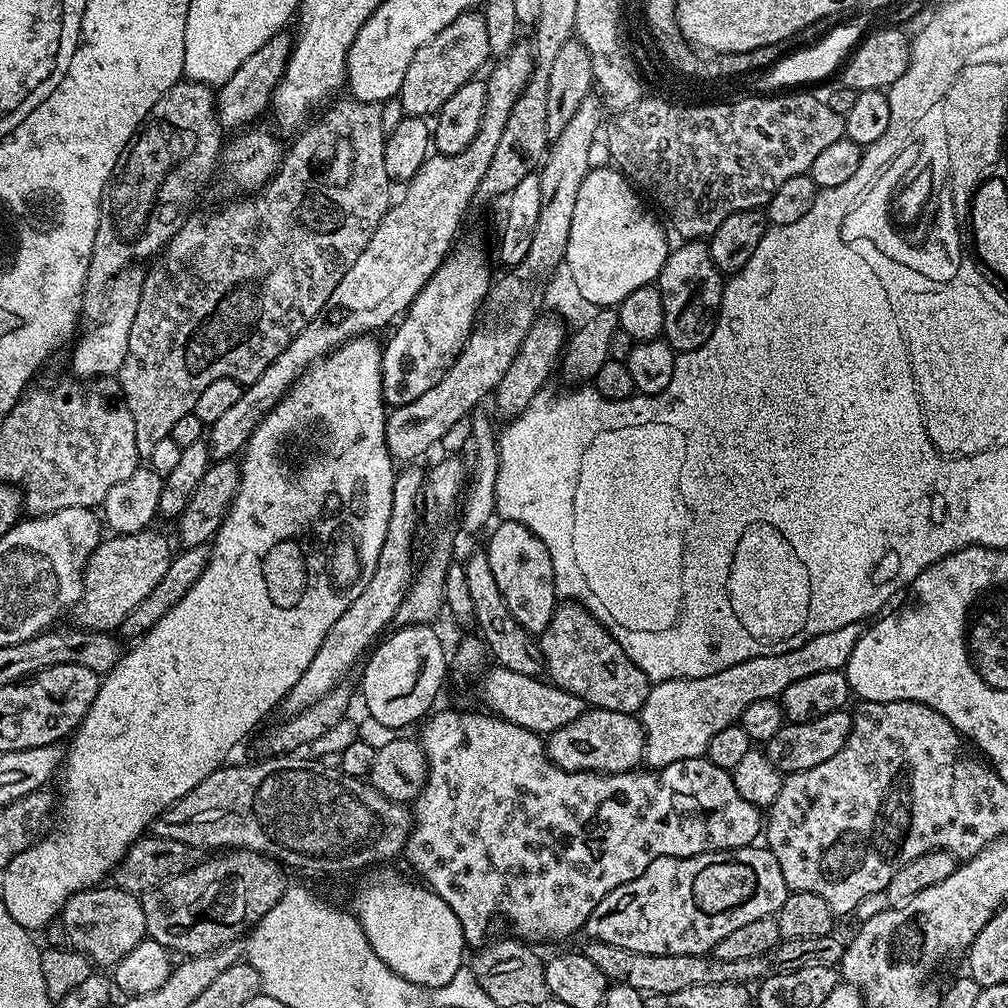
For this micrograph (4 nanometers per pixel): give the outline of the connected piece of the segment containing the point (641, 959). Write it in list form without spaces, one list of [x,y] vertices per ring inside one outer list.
[[[589,939],[588,945],[582,948],[586,958],[602,970],[612,984],[625,984],[641,994],[657,996],[658,994],[674,994],[678,990],[686,990],[690,986],[703,984],[743,984],[751,985],[769,975],[770,960],[768,956],[758,958],[742,958],[739,962],[726,962],[716,959],[715,955],[705,954],[638,954],[638,950],[622,950],[622,946],[610,946],[610,942]]]

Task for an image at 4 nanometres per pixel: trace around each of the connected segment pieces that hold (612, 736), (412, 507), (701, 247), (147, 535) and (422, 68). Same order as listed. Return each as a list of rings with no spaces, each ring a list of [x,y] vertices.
[[[589,707],[574,722],[547,733],[548,757],[567,772],[630,772],[641,767],[644,759],[644,728],[631,712]]]
[[[404,466],[397,471],[394,482],[394,502],[390,506],[390,522],[386,526],[386,542],[382,542],[382,554],[378,554],[378,566],[374,566],[374,575],[370,578],[370,582],[366,582],[366,590],[362,590],[362,594],[358,594],[358,598],[354,598],[354,602],[350,602],[350,606],[346,606],[342,618],[338,618],[338,622],[334,622],[334,626],[330,626],[318,654],[314,654],[314,662],[310,662],[310,666],[306,666],[306,674],[302,674],[302,678],[298,678],[298,682],[294,682],[292,689],[284,695],[282,708],[285,708],[285,713],[301,712],[303,708],[309,708],[316,700],[320,700],[327,692],[331,692],[333,688],[337,687],[343,681],[340,679],[356,663],[357,667],[365,659],[369,649],[385,635],[386,629],[389,627],[387,624],[391,625],[395,621],[398,606],[402,606],[409,583],[414,576],[412,539],[416,536],[416,523],[419,522],[420,516],[422,520],[421,504],[426,472],[423,467],[421,469],[416,467],[420,466]]]
[[[699,240],[680,242],[669,251],[660,271],[658,287],[662,294],[664,311],[664,335],[673,352],[679,354],[698,350],[716,325],[716,313],[720,310],[720,299],[724,293],[725,277],[716,269],[710,258],[707,243]]]
[[[145,530],[117,536],[115,534],[101,539],[92,551],[84,567],[84,594],[75,606],[74,615],[79,623],[92,632],[112,632],[162,582],[170,566],[174,549],[160,532]]]
[[[474,10],[463,12],[454,22],[446,26],[442,33],[436,34],[430,42],[426,43],[425,46],[419,47],[415,52],[414,60],[410,62],[406,68],[406,73],[403,74],[402,86],[400,87],[399,98],[405,115],[423,116],[425,118],[435,115],[440,111],[447,98],[450,98],[450,95],[458,90],[458,86],[464,85],[480,74],[479,71],[485,63],[485,66],[489,63],[491,56],[483,15]]]

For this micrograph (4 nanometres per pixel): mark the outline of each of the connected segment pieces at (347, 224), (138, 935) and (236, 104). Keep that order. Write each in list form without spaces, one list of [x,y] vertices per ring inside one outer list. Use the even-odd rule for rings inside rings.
[[[337,99],[336,108],[330,109],[325,114],[324,120],[318,121],[317,124],[309,123],[299,133],[301,136],[293,142],[292,149],[289,152],[287,149],[283,153],[280,166],[271,180],[255,194],[245,195],[248,196],[245,200],[232,200],[229,204],[222,205],[217,212],[208,212],[205,216],[189,215],[184,225],[174,234],[167,248],[159,253],[158,259],[151,265],[153,268],[142,278],[141,300],[138,302],[133,326],[130,327],[126,358],[118,373],[120,388],[124,391],[122,402],[130,410],[130,418],[134,418],[134,442],[138,442],[138,454],[141,458],[152,457],[155,444],[162,442],[162,438],[171,436],[174,425],[180,419],[186,418],[186,414],[195,412],[198,394],[202,394],[202,390],[206,390],[210,382],[218,378],[230,378],[238,381],[242,386],[253,384],[266,370],[266,366],[274,363],[278,354],[282,354],[282,350],[286,350],[293,338],[312,321],[314,314],[318,314],[318,310],[326,306],[326,298],[334,294],[334,286],[342,282],[342,274],[346,274],[346,270],[354,266],[358,254],[366,250],[366,242],[370,242],[370,234],[378,230],[382,218],[387,214],[394,200],[394,196],[388,193],[390,181],[386,174],[384,157],[386,135],[382,132],[382,108],[374,102],[347,99]]]
[[[115,886],[104,887],[86,888],[74,893],[64,903],[62,919],[71,947],[83,952],[93,965],[114,966],[145,940],[146,914],[142,914],[140,901],[133,893],[123,892]]]
[[[285,30],[274,34],[274,38],[270,38],[270,42],[266,42],[266,46],[262,46],[262,50],[250,54],[250,58],[246,58],[246,62],[242,62],[242,66],[238,66],[238,70],[234,70],[234,74],[229,80],[219,85],[216,92],[216,117],[220,119],[221,129],[243,129],[255,121],[252,120],[255,116],[266,112],[272,102],[272,91],[276,89],[278,82],[284,76],[293,43],[294,36],[291,31]]]

